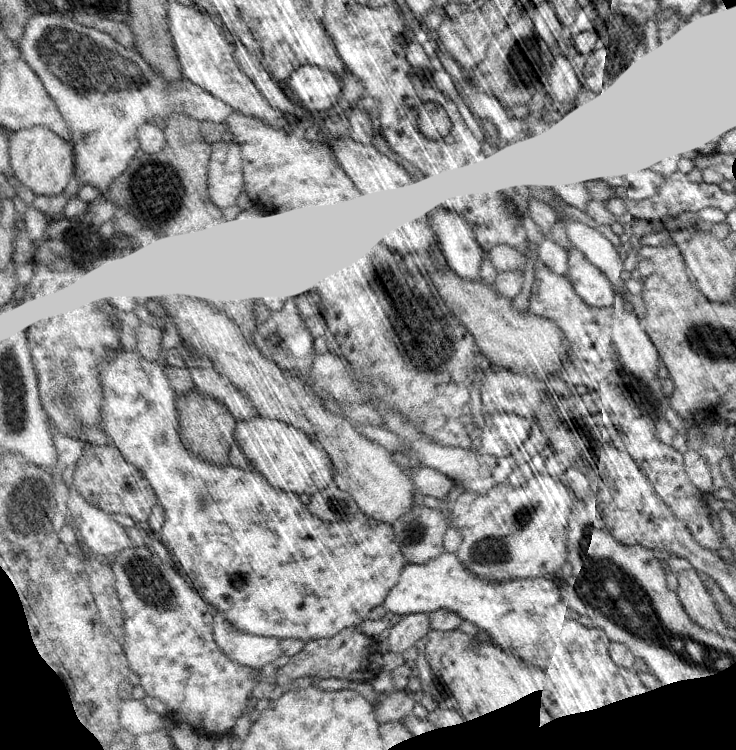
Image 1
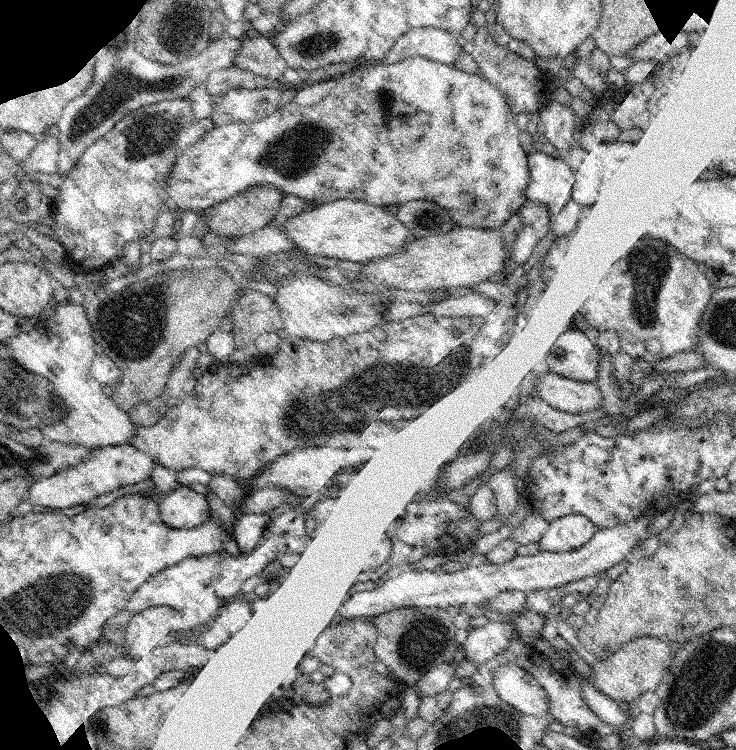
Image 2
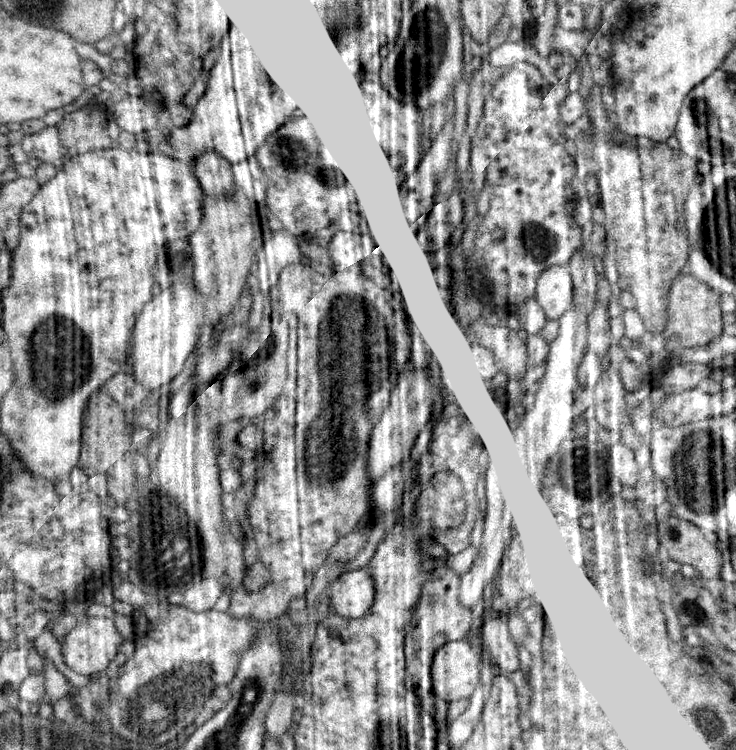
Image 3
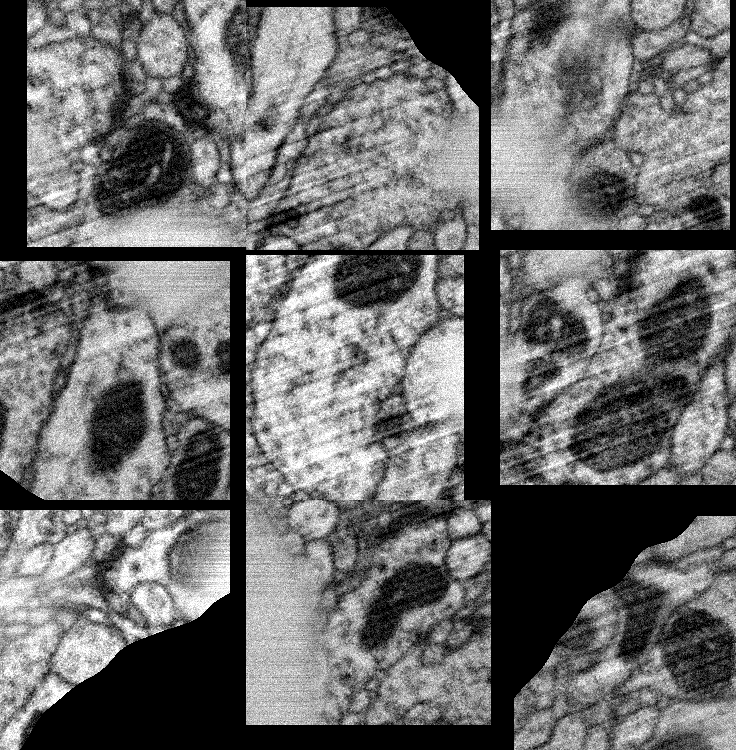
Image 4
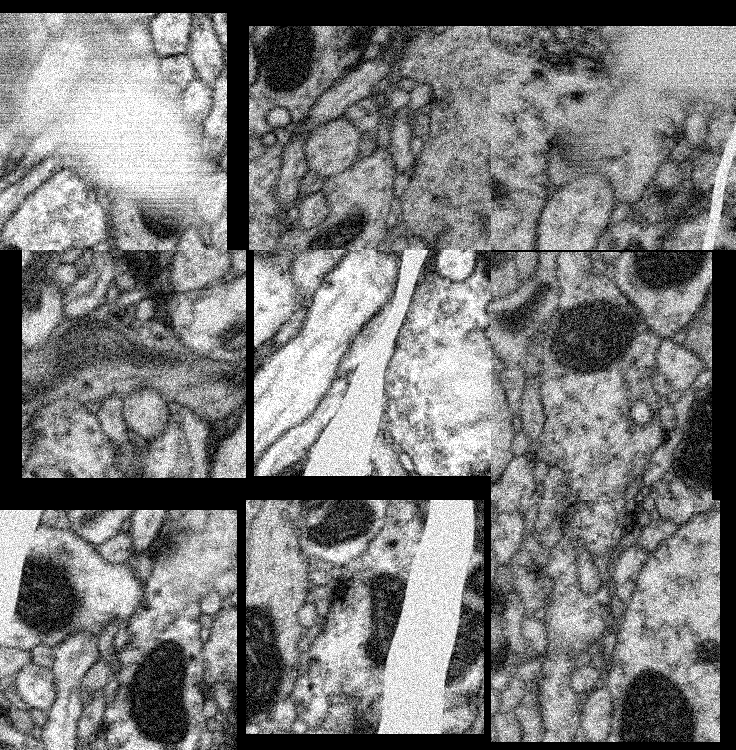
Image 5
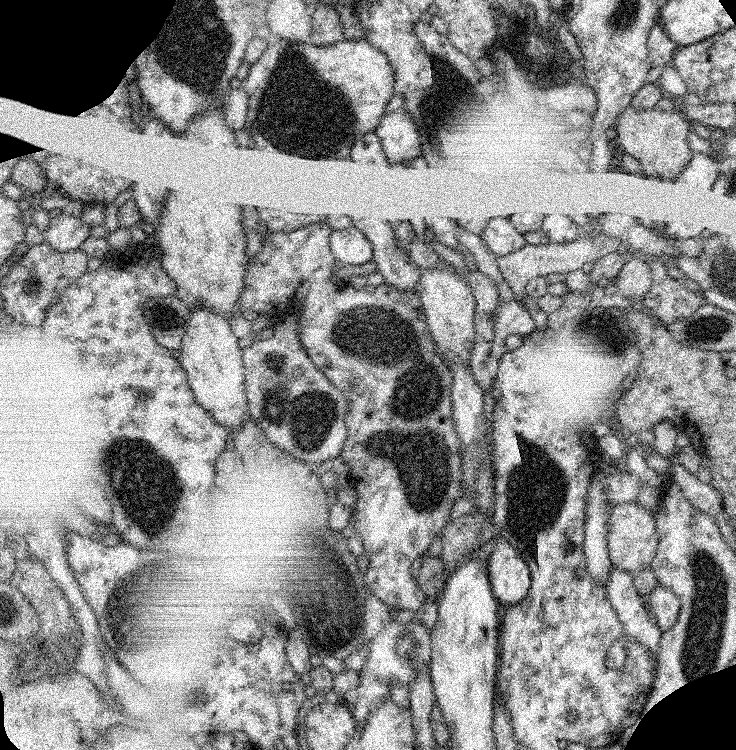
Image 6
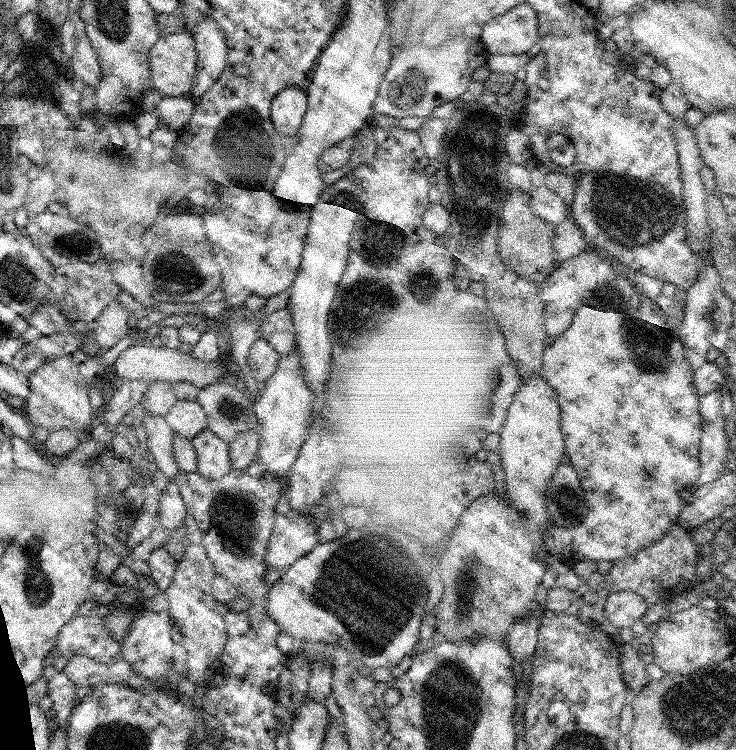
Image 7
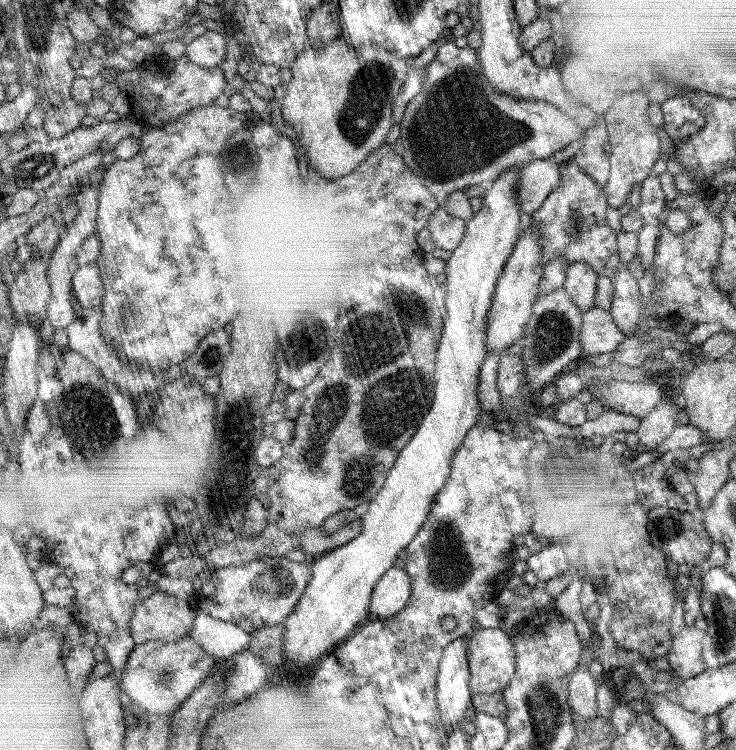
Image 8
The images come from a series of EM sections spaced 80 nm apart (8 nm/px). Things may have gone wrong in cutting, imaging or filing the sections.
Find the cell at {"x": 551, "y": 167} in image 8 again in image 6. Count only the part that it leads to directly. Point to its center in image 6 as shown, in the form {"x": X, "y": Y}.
{"x": 399, "y": 133}

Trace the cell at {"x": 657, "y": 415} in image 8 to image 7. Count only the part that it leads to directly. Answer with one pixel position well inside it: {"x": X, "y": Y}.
{"x": 111, "y": 324}

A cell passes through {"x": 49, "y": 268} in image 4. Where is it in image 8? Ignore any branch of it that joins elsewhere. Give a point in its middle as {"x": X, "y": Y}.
{"x": 210, "y": 51}

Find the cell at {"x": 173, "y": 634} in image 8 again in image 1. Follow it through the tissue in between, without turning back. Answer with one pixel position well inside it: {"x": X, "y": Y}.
{"x": 43, "y": 159}

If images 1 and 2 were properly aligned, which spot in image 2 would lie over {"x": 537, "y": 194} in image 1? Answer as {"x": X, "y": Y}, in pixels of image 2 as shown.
{"x": 473, "y": 574}

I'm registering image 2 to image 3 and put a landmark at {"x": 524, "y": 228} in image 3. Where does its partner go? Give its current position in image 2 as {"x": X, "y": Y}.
{"x": 612, "y": 476}

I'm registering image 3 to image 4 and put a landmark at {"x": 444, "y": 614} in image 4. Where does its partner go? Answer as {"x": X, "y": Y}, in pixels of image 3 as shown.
{"x": 576, "y": 228}

